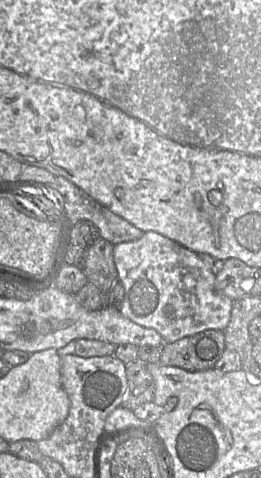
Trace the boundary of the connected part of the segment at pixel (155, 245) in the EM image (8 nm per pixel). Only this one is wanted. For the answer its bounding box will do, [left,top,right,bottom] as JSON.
[114,232,233,343]

